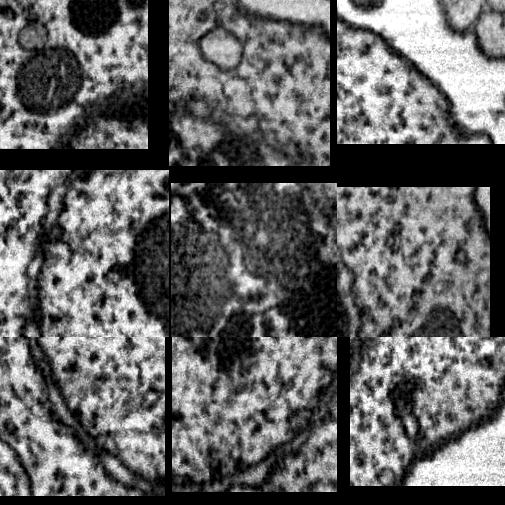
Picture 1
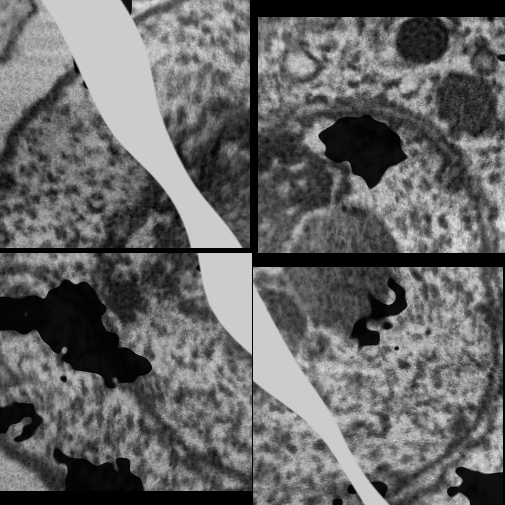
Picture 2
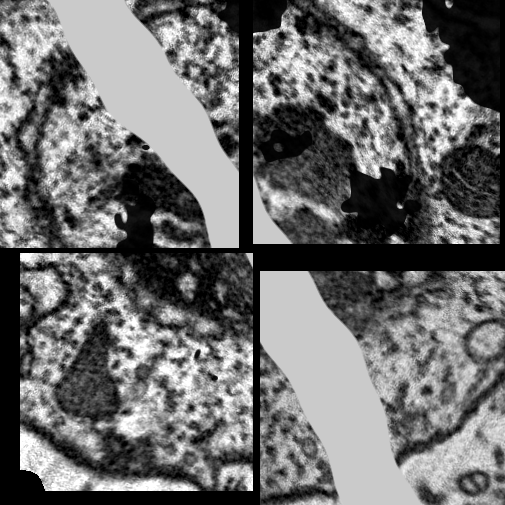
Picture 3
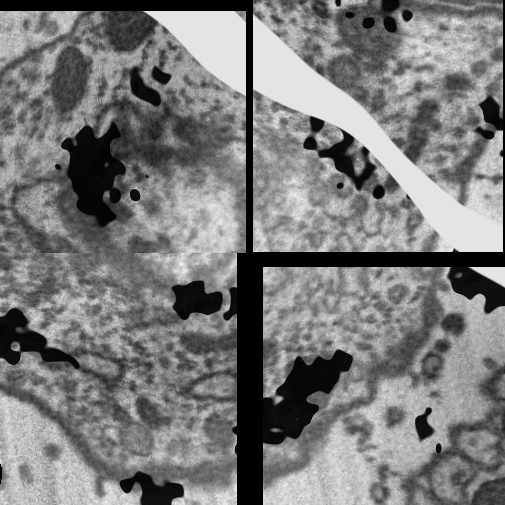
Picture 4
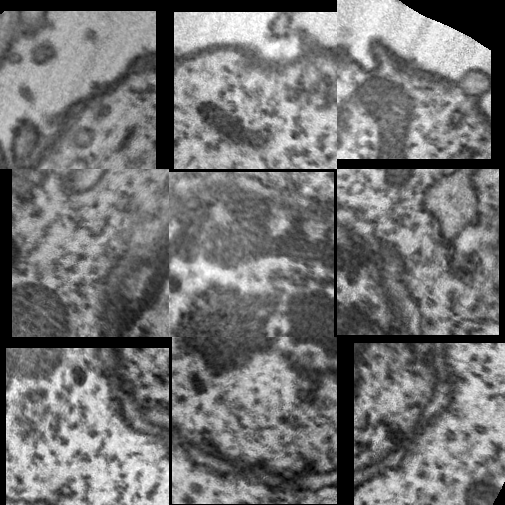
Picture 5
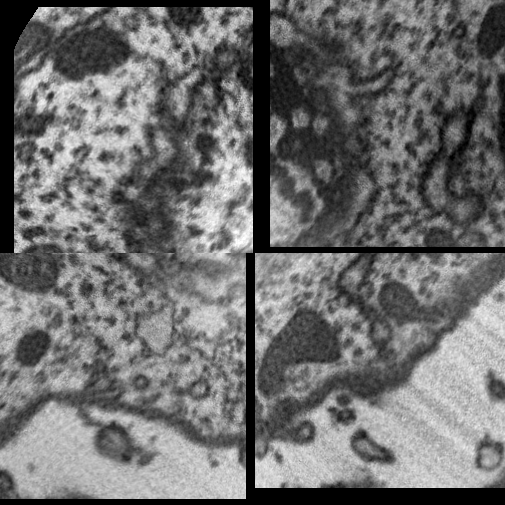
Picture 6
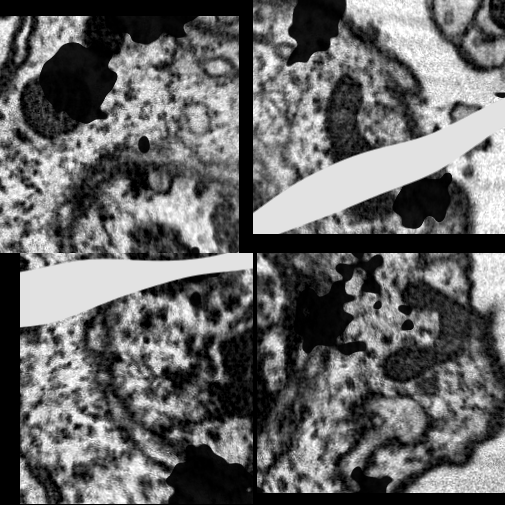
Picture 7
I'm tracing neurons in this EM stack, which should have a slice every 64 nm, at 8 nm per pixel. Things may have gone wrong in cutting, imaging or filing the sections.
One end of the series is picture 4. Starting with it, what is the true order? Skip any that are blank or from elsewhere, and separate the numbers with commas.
4, 6, 7, 5, 3, 1, 2

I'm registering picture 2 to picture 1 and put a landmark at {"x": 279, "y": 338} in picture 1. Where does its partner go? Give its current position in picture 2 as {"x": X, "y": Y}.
{"x": 193, "y": 338}

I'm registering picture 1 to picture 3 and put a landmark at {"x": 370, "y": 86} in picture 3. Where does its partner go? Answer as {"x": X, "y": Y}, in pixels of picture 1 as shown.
{"x": 70, "y": 245}

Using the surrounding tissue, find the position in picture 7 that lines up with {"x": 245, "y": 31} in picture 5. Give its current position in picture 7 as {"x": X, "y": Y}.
{"x": 443, "y": 87}

